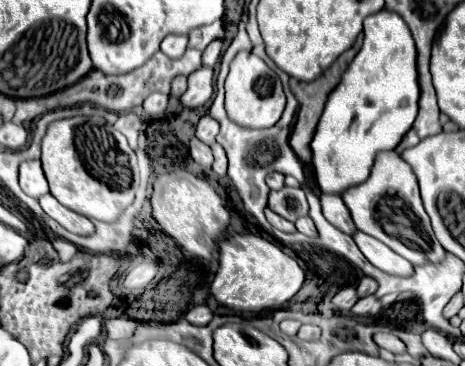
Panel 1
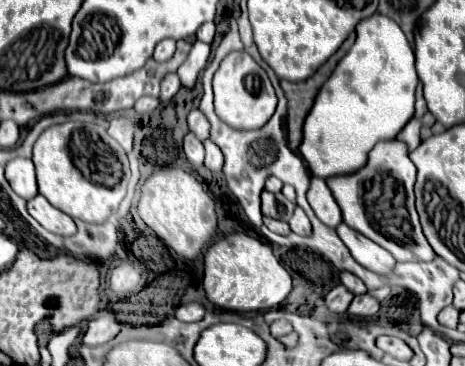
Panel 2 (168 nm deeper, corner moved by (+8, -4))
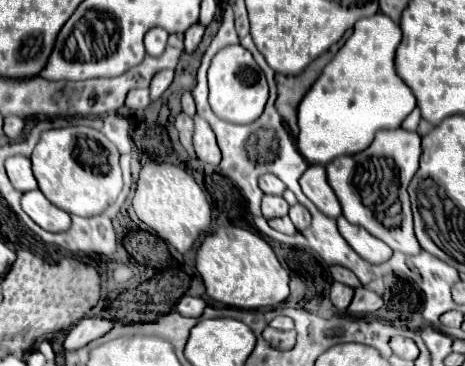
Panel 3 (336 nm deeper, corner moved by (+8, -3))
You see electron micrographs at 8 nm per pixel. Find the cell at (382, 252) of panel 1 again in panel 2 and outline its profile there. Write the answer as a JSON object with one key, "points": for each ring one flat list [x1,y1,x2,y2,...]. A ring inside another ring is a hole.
{"points":[[340,223,336,227,336,233,344,241,344,245,350,249,352,257,360,265,364,265,366,269,370,269,374,273,380,273,380,275,388,275,394,269,396,259,392,257,390,251,386,251,380,245,376,245,374,241,370,241,362,233,350,229,346,223]]}

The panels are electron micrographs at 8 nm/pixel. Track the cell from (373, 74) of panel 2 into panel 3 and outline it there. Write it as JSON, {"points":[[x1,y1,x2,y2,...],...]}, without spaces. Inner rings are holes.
{"points":[[376,12,374,16,362,18,356,22,352,36,338,50,332,62,322,70,320,78,312,84,312,88,308,90,308,96,304,96,304,100,298,106,300,134,298,134,296,146,310,164,326,166,338,156,354,156,366,150,372,144,374,134,378,130,400,128,402,120,416,108,414,92,396,72,396,48,400,46,400,42,402,42,400,26,394,24,382,12]]}

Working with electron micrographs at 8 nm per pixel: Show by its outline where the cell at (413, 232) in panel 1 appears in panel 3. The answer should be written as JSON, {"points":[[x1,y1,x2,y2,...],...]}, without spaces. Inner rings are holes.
{"points":[[396,128,396,130,380,130,380,132,378,132,378,134,376,134,376,140,374,140,374,142,372,142,372,144,370,144,370,146,368,146,368,148,366,148,366,150,364,150,364,152,360,152,360,154,356,154,356,156,342,156,342,158,336,158,336,160,332,160,332,162,330,162,330,164,328,164,328,166,326,166,326,174,328,174,328,184,330,184,330,186,332,186,332,190,334,190,334,192,336,192,336,196,338,196,338,200,340,200,340,204,342,204,342,214,344,214,344,218,346,218,346,220,348,220,348,222,350,222,350,224,356,224,356,226,362,226,362,228,366,228,366,230,368,230,368,232,370,232,370,234,372,234,372,236,376,236,376,238,378,238,378,240,382,240,382,242,386,242,386,244,388,244,388,246,390,246,390,248,392,248,392,250,396,250,396,252,404,252,404,254,420,254,420,252,422,252,422,248,420,248,420,244,418,244,418,238,416,238,416,234,414,234,414,224,412,224,412,210,410,210,410,198,408,198,408,192,406,192,406,188,408,188,408,184,410,184,410,180,412,180,412,176,414,176,414,174,416,174,416,170,418,170,418,160,420,160,420,136,418,136,418,134,416,134,416,132,406,132,406,130,402,130,402,128],[390,172,398,172,398,182,394,182,394,180,392,180,392,178,386,178,386,176,388,176,388,174,390,174],[388,180,392,180,392,182,390,182,390,186,392,186,392,188,394,188,394,184,396,184,396,186,398,186,398,194,396,194,396,200,394,200,394,196,386,196,386,194,384,194,384,184,386,184,386,182,388,182]]}

